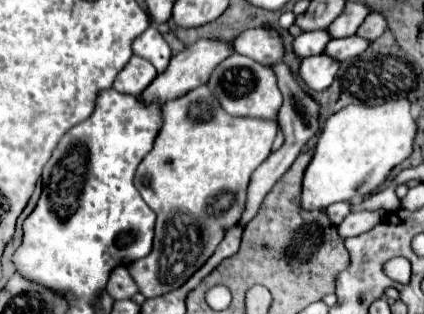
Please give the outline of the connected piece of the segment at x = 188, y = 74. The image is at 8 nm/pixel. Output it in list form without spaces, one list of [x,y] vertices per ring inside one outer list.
[[[202,39],[202,41],[186,47],[182,53],[178,53],[178,55],[172,57],[172,61],[170,61],[170,65],[166,67],[164,73],[156,75],[156,79],[142,91],[140,99],[144,103],[160,103],[160,105],[164,105],[164,103],[176,99],[176,97],[180,97],[180,95],[184,95],[184,93],[188,93],[188,91],[204,85],[208,81],[214,65],[220,65],[228,55],[232,55],[230,41],[218,43],[218,41]]]

